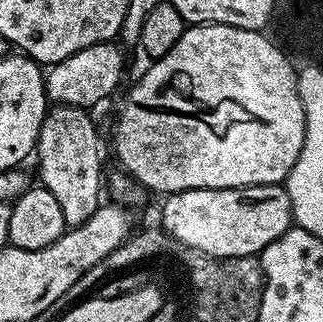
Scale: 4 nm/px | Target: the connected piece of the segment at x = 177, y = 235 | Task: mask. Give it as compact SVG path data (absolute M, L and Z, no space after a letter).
M278 183L176 191L163 201L159 222L173 240L181 248L219 259L259 256L270 241L278 241L278 237L282 237L282 233L286 233L294 223L290 197Z

